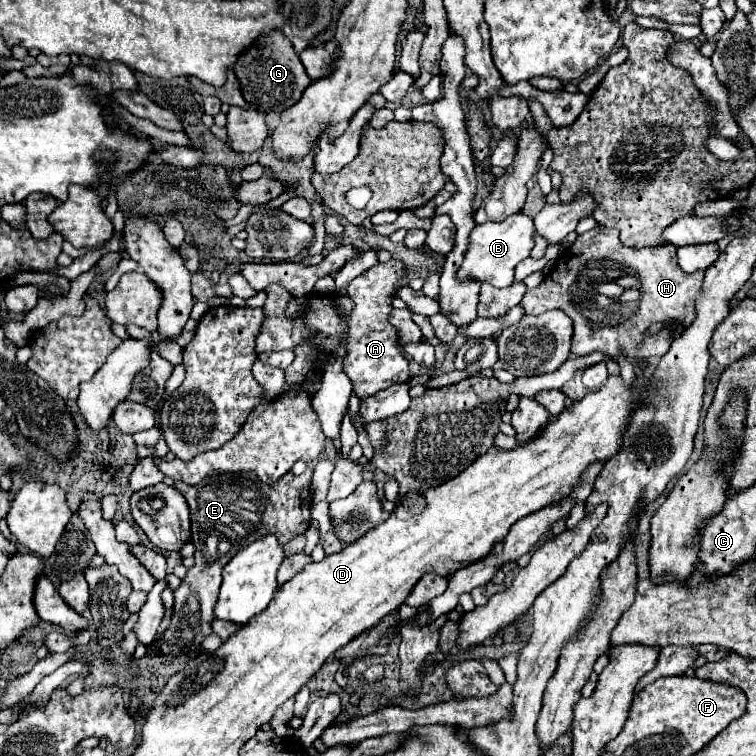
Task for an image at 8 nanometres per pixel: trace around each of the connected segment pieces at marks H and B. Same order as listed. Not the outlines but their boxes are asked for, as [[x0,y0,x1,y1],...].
[[520,226,704,358],[458,212,538,288]]

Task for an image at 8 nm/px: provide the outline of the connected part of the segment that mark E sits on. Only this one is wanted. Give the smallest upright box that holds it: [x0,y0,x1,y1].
[156,470,312,654]

